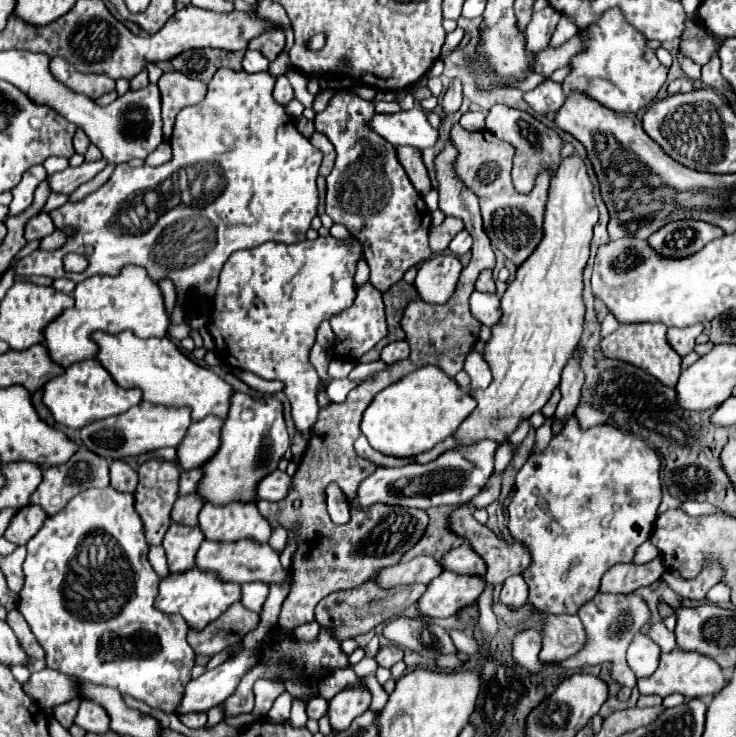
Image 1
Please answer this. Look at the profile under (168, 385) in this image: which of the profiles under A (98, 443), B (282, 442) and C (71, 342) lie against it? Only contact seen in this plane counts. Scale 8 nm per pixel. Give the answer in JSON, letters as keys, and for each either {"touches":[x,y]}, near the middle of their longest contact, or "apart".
{"A":{"touches":[170,406]},"B":{"touches":[229,406]},"C":{"touches":[120,332]}}

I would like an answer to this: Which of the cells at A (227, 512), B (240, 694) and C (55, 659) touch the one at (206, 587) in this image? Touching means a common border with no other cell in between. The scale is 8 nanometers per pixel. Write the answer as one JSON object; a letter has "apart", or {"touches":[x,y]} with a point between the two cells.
{"A":"apart","B":"apart","C":{"touches":[167,612]}}

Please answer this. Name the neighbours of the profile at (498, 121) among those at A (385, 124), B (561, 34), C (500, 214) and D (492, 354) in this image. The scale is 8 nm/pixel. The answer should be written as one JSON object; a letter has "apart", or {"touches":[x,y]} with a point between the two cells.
{"A":"apart","B":"apart","C":{"touches":[512,164]},"D":{"touches":[557,168]}}

